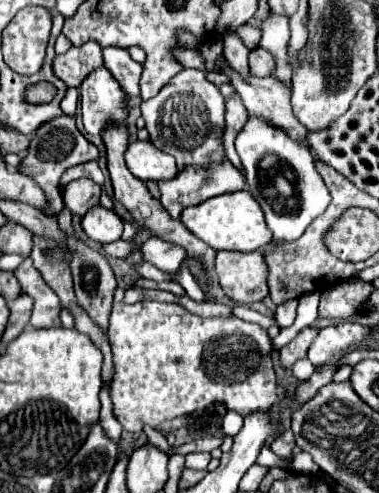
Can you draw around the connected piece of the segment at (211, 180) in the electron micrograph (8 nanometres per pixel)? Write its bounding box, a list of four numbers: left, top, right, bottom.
[158,161,246,219]

